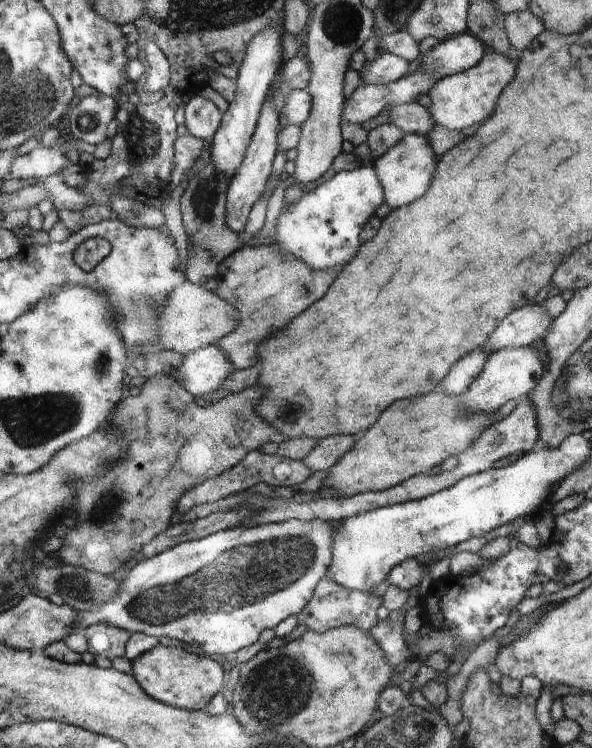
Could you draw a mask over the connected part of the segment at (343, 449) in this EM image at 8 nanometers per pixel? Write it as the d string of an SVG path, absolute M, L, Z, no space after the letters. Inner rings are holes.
M338 434L318 439L318 446L304 458L304 464L314 471L332 468L356 444L360 435Z

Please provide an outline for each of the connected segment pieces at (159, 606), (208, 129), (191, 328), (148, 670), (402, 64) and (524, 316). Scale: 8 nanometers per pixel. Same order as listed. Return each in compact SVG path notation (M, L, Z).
M298 520L239 526L209 534L200 540L181 542L154 558L138 557L132 570L120 582L120 596L92 612L78 611L75 632L84 633L92 625L108 622L126 632L156 638L172 638L196 646L210 656L228 656L256 644L260 633L273 629L288 616L297 615L310 602L318 582L332 564L332 536L337 522Z
M192 93L188 104L184 107L184 115L184 125L188 129L188 134L210 142L214 133L220 128L223 111L219 110L212 100Z
M188 280L172 290L172 294L168 294L159 312L158 342L162 344L162 349L178 352L180 355L216 345L222 338L230 336L240 322L238 310L236 306L232 306L232 302L226 302L215 291L207 290L204 286Z
M158 643L132 661L132 674L152 698L182 710L202 711L207 704L222 692L224 670L208 656L198 656L179 647L167 647Z
M383 51L371 64L361 68L361 80L366 84L386 85L408 75L410 63L407 59Z
M542 303L534 306L524 306L516 310L516 314L508 314L504 322L500 322L500 330L482 345L486 352L496 352L505 348L520 348L532 345L534 342L546 338L552 330L555 319L546 312Z

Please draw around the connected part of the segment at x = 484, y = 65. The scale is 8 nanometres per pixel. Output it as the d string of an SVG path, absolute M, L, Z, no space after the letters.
M487 50L476 66L438 79L428 92L430 107L427 109L432 122L452 131L461 131L468 126L480 124L496 108L496 102L503 90L511 84L517 68L517 62L507 55Z

